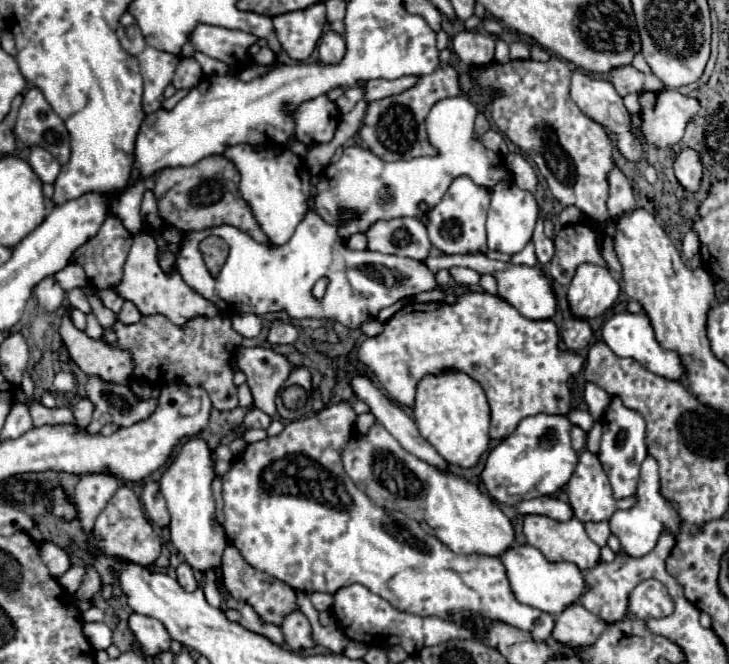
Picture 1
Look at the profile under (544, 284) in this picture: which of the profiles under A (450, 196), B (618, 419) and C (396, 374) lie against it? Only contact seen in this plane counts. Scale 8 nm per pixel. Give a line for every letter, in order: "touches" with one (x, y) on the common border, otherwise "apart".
A: touches (462, 254)
B: apart
C: touches (520, 312)

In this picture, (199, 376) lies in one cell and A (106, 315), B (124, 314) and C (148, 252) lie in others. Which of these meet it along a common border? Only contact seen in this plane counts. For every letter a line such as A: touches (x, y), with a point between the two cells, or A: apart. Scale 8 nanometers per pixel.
A: touches (112, 328)
B: touches (131, 323)
C: touches (185, 323)

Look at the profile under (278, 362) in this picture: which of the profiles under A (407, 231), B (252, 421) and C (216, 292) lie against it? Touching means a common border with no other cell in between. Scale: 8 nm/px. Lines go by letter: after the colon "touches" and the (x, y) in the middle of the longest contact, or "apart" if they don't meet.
A: apart
B: touches (262, 411)
C: apart

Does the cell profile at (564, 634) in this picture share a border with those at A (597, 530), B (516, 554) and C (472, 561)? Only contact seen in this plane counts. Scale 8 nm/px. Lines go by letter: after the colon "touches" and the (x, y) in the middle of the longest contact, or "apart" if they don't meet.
A: apart
B: touches (566, 607)
C: touches (552, 629)

